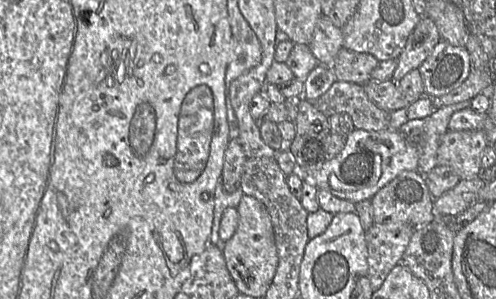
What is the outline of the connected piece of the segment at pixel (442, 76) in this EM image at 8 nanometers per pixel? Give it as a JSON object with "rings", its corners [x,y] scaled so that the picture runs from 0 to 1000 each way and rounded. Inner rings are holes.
{"rings":[[[887,134],[843,231],[857,314],[877,328],[923,294],[944,261],[950,204],[938,157]]]}

